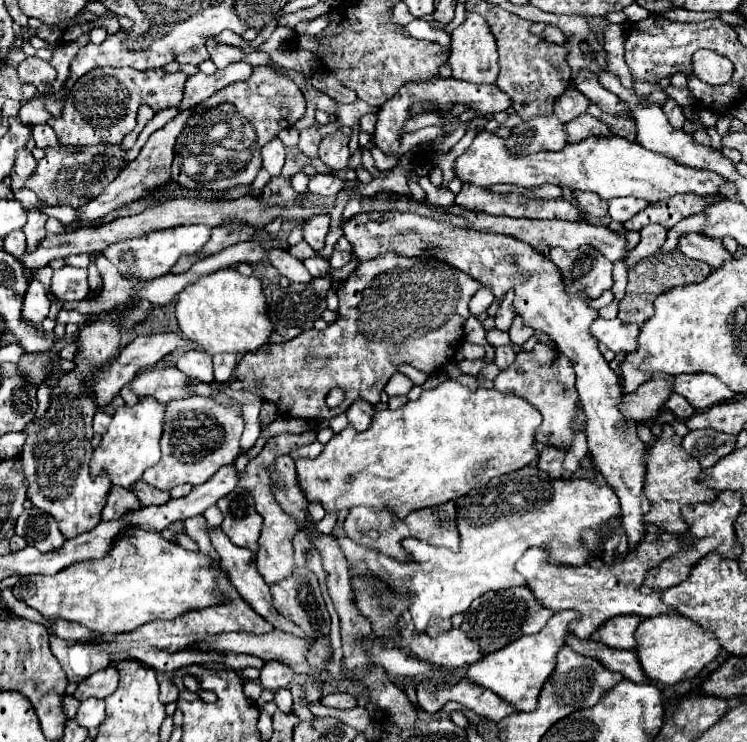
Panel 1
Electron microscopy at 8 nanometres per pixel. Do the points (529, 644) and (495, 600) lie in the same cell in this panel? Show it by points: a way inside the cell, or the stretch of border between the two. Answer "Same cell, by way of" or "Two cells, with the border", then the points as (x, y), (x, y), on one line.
Two cells, with the border (485, 654), (499, 651), (506, 647), (506, 645), (521, 639), (524, 635), (539, 633), (555, 612)

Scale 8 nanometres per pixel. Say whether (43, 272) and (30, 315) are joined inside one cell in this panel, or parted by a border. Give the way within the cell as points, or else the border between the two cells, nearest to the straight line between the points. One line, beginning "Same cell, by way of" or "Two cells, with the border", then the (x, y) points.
Two cells, with the border (33, 279), (37, 279), (44, 285), (51, 304)

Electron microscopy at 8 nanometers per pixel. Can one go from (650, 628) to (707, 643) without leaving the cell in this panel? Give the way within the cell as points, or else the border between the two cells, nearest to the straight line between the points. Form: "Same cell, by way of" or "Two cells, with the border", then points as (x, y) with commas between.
Same cell, by way of (703, 639)

